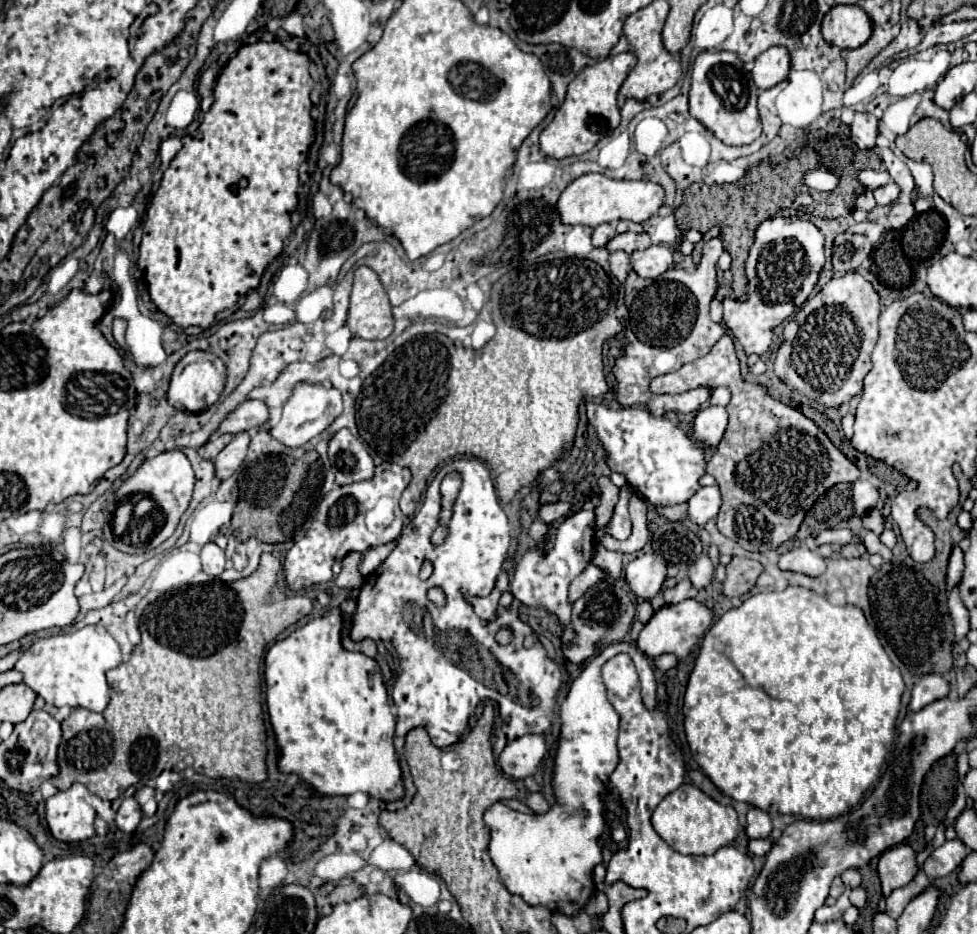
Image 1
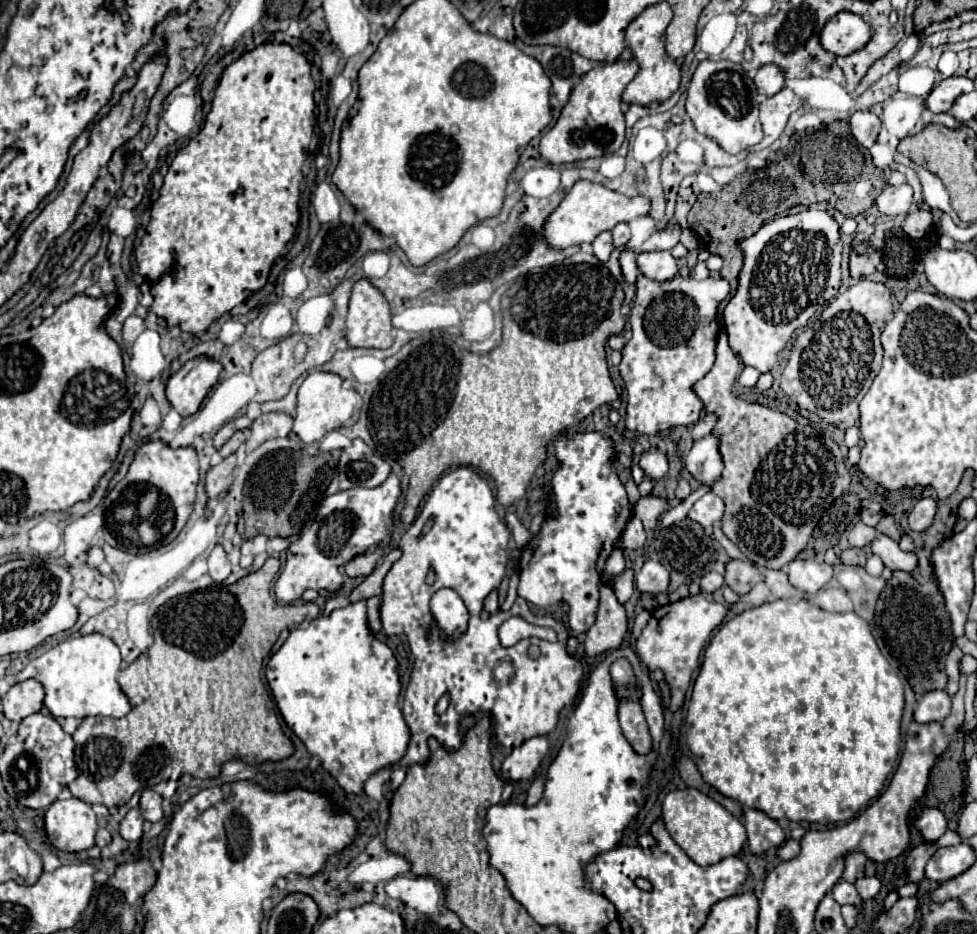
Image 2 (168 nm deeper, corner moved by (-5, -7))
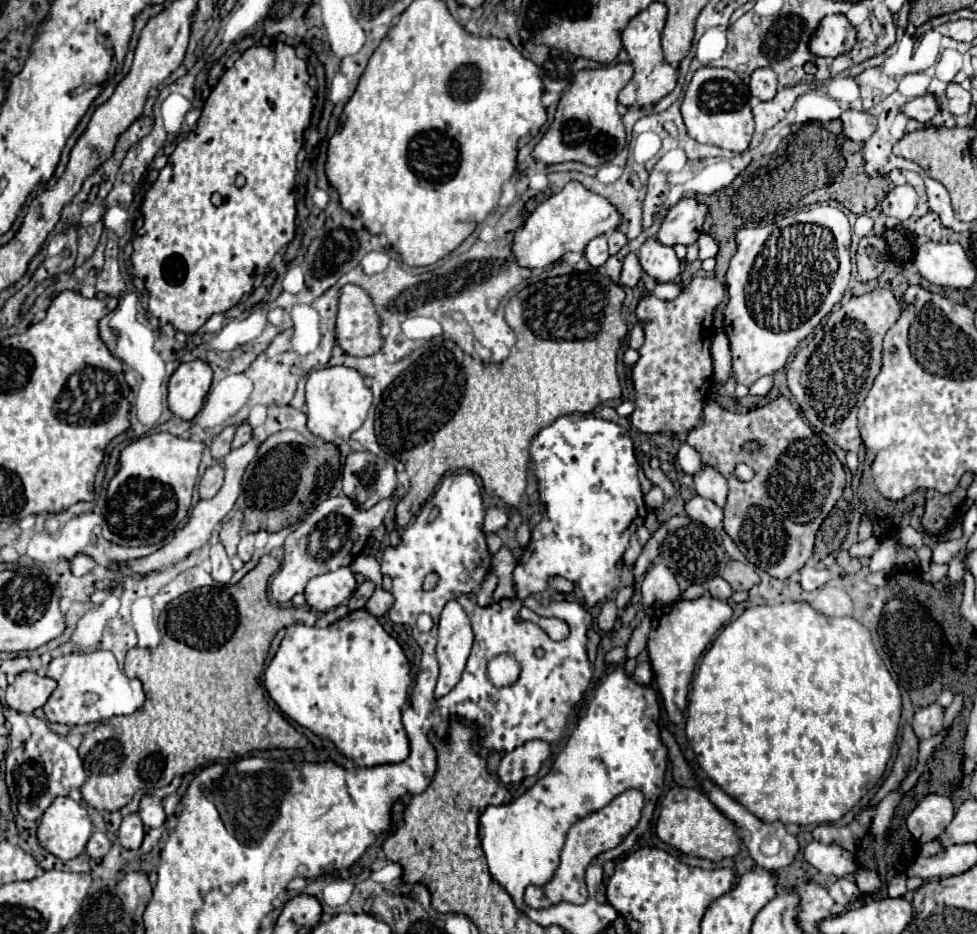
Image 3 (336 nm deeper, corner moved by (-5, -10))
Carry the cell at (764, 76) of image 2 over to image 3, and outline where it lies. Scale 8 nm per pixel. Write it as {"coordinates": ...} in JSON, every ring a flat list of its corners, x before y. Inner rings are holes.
{"coordinates":[[762,67,750,75,748,85,750,85,750,93,754,97,758,97,760,101,770,101,776,95,778,75,774,75,774,71,770,71,770,67]]}

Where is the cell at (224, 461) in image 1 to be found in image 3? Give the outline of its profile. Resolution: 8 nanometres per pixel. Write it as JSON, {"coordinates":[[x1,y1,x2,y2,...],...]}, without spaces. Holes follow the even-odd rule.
{"coordinates":[[218,463,218,465,212,465,206,469,206,473,202,475,200,479,200,487,198,487,198,493,200,493,200,499,210,499,214,497,220,487,224,483,224,467]]}

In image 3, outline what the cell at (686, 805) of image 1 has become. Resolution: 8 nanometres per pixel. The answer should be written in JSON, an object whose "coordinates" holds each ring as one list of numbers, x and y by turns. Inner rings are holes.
{"coordinates":[[674,787,666,793,660,805,656,833,664,843,672,845,680,853,702,857,712,863,720,863,722,859,734,857,740,851,740,839,734,823,726,819,726,815,702,791,690,787]]}

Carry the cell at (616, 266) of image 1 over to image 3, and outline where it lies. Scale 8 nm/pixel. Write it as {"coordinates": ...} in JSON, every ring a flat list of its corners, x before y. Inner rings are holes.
{"coordinates":[[628,253,628,255,624,257,622,275,620,275,622,285,626,285,626,287,636,287,636,283,640,281,640,275,642,275,642,267,640,267,640,261,638,261,636,253]]}

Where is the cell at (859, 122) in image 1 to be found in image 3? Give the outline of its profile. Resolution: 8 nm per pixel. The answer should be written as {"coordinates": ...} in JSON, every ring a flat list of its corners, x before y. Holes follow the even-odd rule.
{"coordinates":[[844,111,842,113,842,123,844,123,844,133,856,143,866,143,872,133,876,131,876,117,870,113,862,111]]}

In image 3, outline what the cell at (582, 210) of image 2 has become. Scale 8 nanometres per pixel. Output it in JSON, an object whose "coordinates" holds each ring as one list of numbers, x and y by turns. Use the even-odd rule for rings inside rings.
{"coordinates":[[570,181,560,193,540,203,528,217,524,227,514,237,512,251,522,267,546,267,568,251,584,251,594,237,616,229,620,223,622,215,608,199,588,191,578,181]]}

